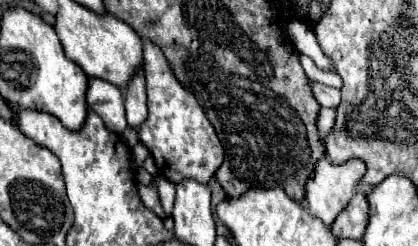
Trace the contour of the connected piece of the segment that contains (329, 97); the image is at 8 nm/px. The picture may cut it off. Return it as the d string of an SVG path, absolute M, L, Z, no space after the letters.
M312 84L312 90L314 90L314 96L316 100L322 104L322 106L328 106L328 108L336 108L340 104L340 90L336 88L330 88L330 86L324 86L324 84Z

